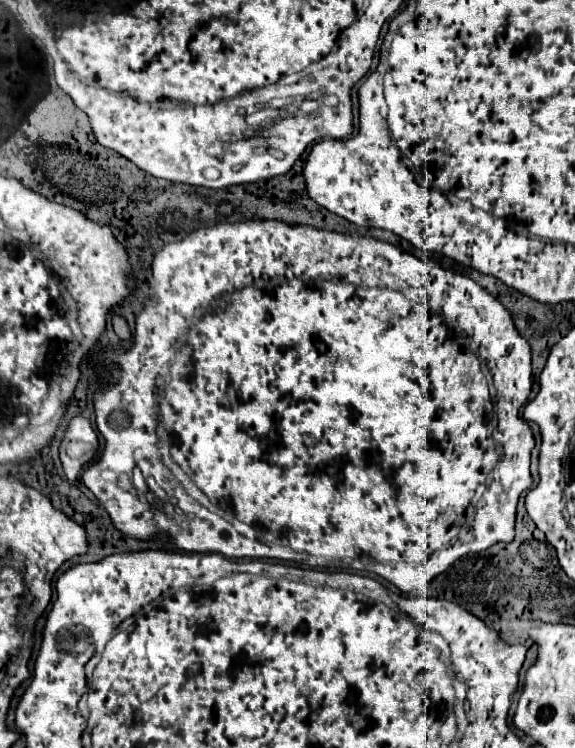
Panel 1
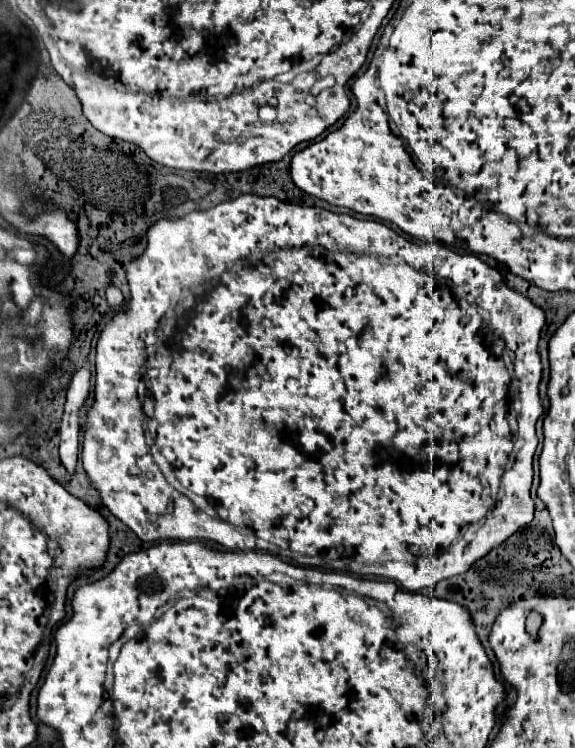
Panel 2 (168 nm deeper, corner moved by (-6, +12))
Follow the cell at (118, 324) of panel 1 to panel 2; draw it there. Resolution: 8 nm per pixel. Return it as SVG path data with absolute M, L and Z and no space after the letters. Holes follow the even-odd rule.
M110 286L110 288L106 290L106 300L108 300L108 304L110 304L114 310L120 310L120 308L124 306L124 296L122 296L122 292L120 292L118 288L114 288L114 286Z

